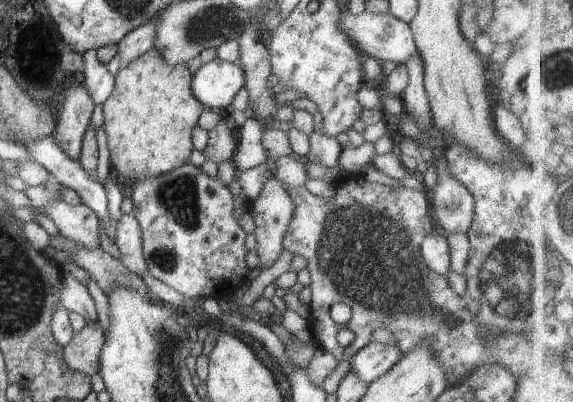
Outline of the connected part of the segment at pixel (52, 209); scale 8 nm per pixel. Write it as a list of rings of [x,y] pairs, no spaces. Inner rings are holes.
[[[54,200],[48,202],[42,210],[54,221],[58,232],[68,240],[86,248],[100,248],[98,217],[84,204],[70,206],[63,200]]]

